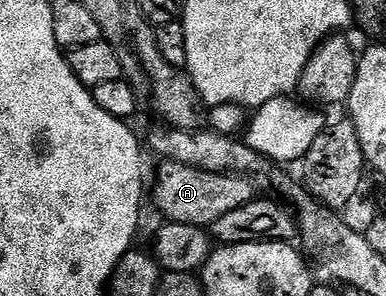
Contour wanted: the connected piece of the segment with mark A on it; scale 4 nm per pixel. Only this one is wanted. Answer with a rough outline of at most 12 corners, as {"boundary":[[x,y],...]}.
{"boundary":[[158,164],[164,220],[210,228],[256,198],[250,178]]}

